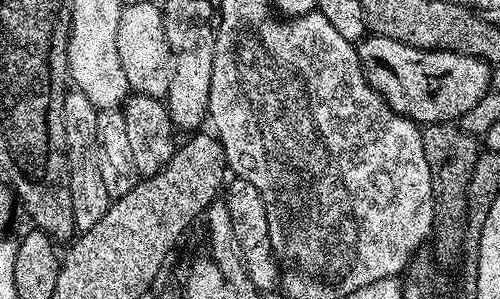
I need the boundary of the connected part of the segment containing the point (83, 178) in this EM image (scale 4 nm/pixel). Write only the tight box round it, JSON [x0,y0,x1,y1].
[62,89,114,232]

